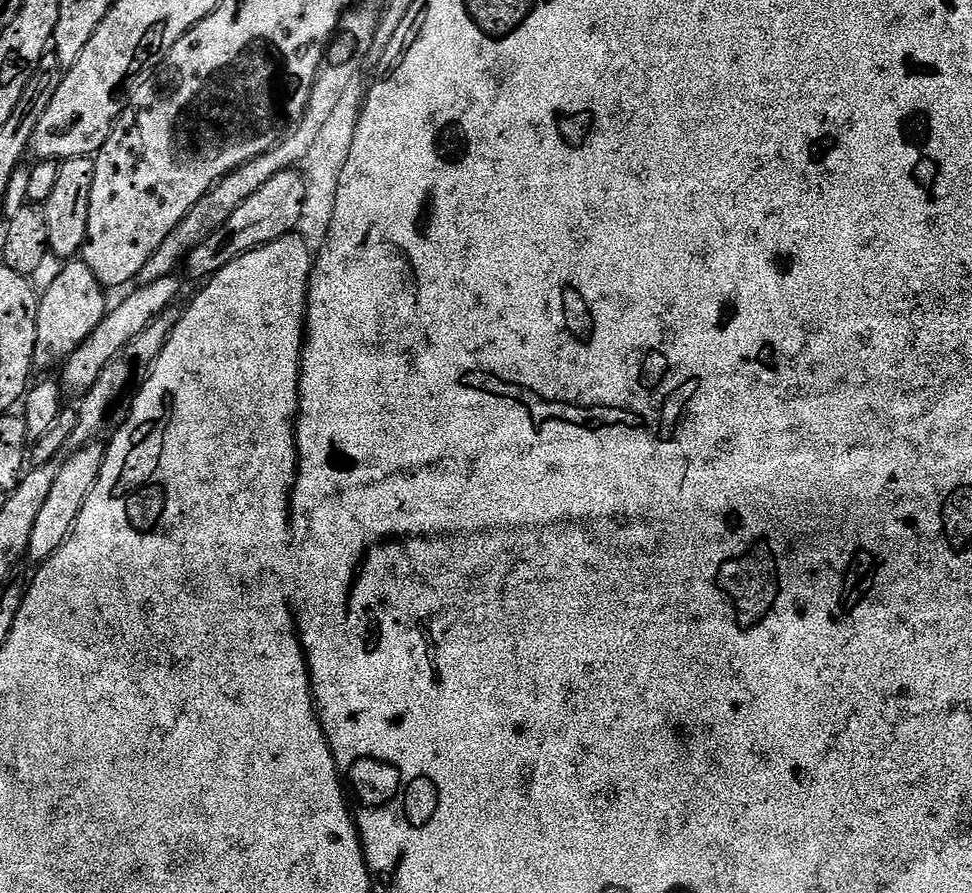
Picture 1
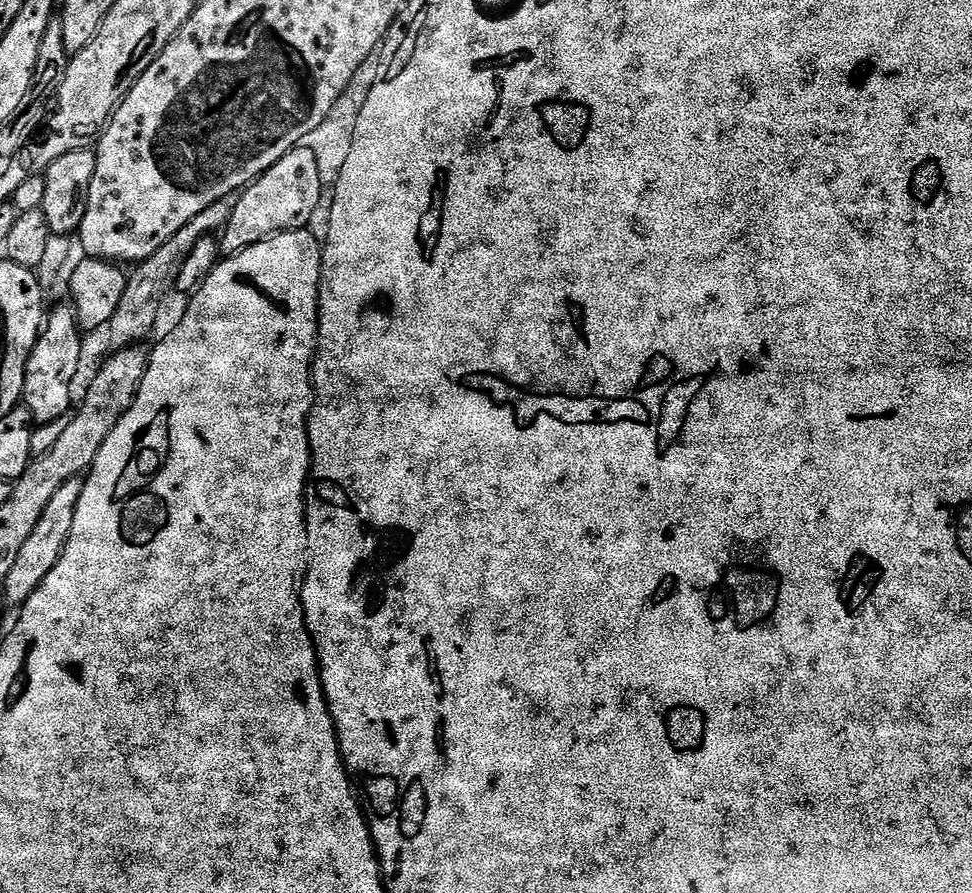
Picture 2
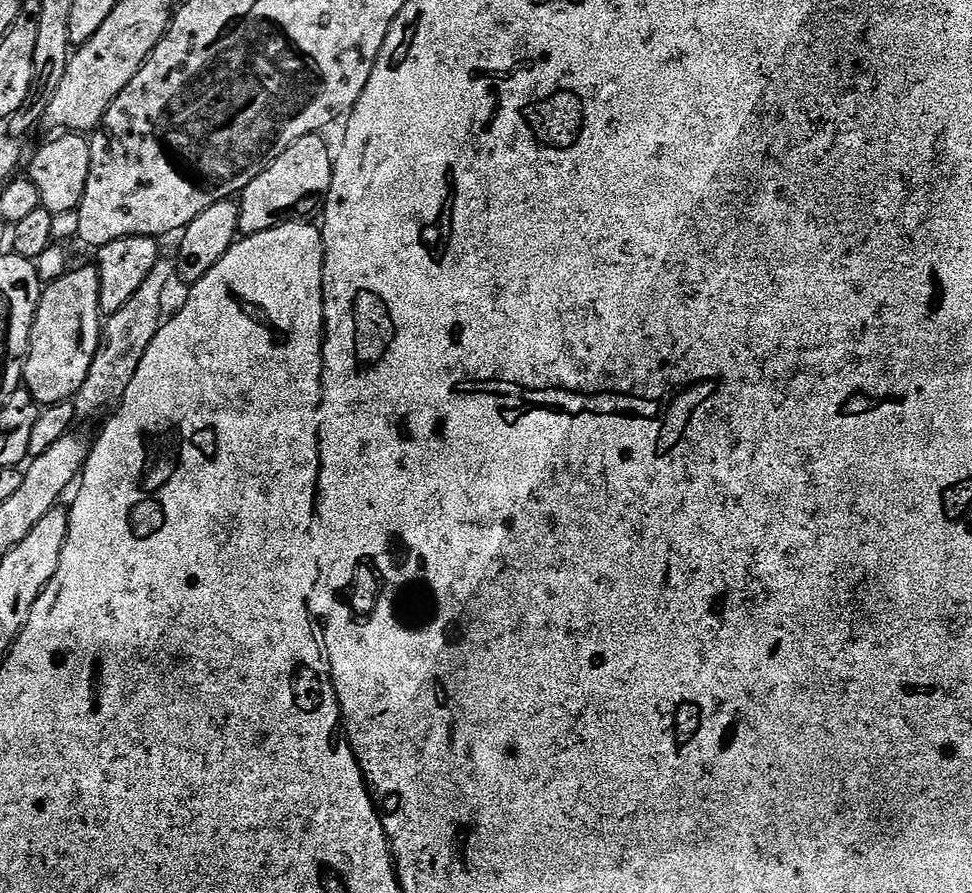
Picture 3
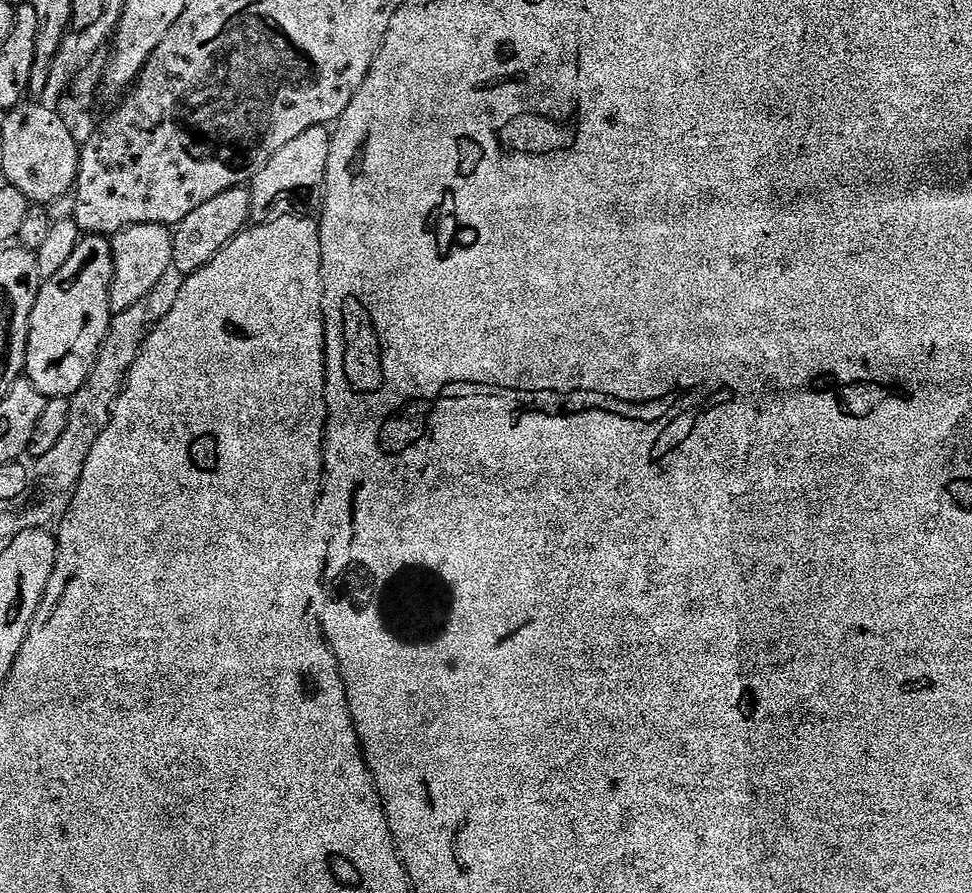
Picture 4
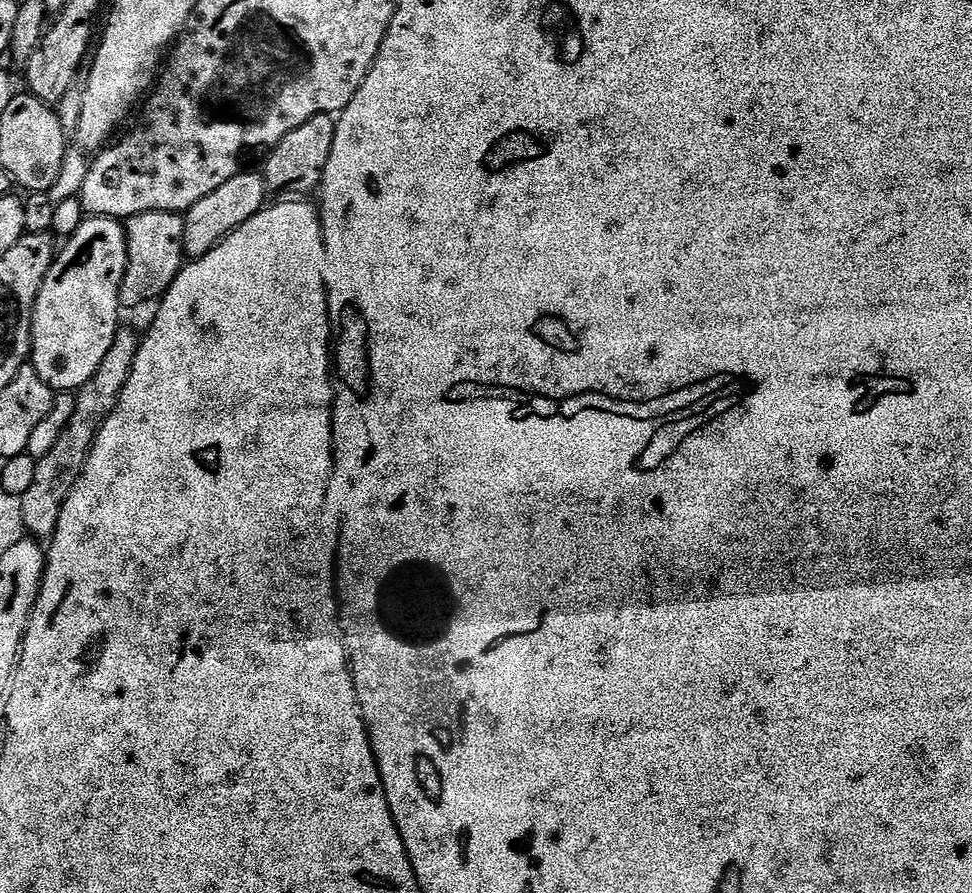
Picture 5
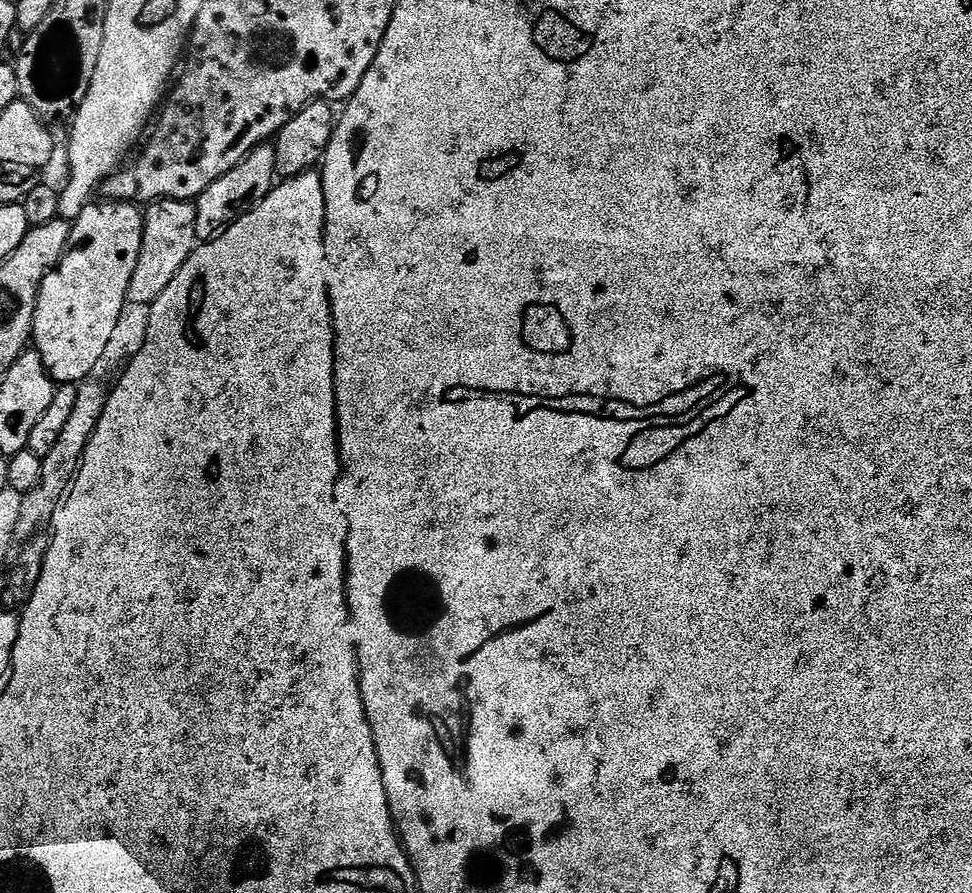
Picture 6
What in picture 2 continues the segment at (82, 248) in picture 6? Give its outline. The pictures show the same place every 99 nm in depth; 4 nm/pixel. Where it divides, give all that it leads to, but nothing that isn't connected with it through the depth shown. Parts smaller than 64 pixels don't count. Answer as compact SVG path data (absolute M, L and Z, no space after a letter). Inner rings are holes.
M67 307L56 308L47 313L46 323L41 331L36 345L32 347L32 353L26 366L24 375L23 407L28 409L33 421L37 425L51 426L58 420L67 417L72 402L72 383L80 372L80 355L84 348L80 345L82 329L76 323L73 313Z

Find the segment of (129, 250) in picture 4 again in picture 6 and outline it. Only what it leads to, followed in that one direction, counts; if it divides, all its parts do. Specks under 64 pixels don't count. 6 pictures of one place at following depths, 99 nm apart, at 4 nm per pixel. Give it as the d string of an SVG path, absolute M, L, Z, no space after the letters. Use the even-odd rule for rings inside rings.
M154 200L143 209L142 254L138 254L138 266L134 266L134 278L130 278L128 299L134 305L151 306L174 282L178 270L186 266L186 258L197 246L196 205L191 200Z

